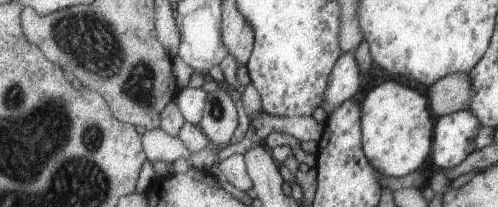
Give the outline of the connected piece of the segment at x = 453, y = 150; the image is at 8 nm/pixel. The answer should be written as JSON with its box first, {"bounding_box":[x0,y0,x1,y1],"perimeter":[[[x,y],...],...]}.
{"bounding_box":[430,110,481,170],"perimeter":[[[460,110],[436,119],[433,154],[430,166],[451,170],[459,166],[476,149],[481,120],[474,111]]]}

